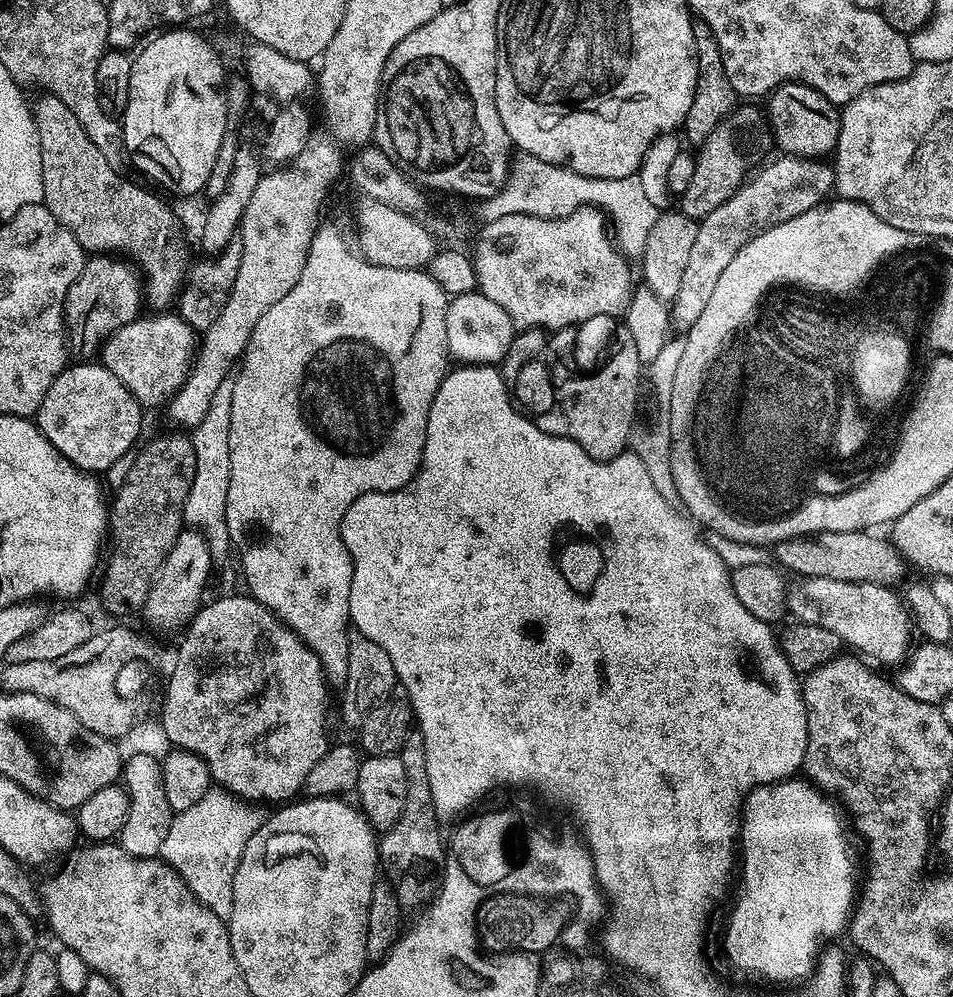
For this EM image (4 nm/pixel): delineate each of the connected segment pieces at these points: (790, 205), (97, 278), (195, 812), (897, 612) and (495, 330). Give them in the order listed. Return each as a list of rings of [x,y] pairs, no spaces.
[[[780,154],[777,157],[777,160],[769,159],[761,163],[733,196],[726,198],[718,210],[710,210],[710,214],[699,221],[698,235],[694,238],[690,259],[686,261],[686,271],[682,274],[682,286],[670,304],[670,320],[675,327],[676,324],[680,327],[677,329],[687,330],[694,326],[694,322],[698,322],[710,294],[722,278],[722,270],[730,266],[734,254],[738,254],[746,242],[768,228],[790,218],[798,218],[798,214],[806,214],[806,210],[825,203],[826,197],[833,191],[836,174],[831,163],[823,164],[823,159],[806,156]]]
[[[116,254],[89,255],[82,266],[82,274],[74,278],[66,294],[64,323],[71,351],[80,355],[77,357],[95,357],[108,336],[141,315],[140,299],[143,301],[146,296],[141,273],[127,259],[119,259],[124,258]]]
[[[213,786],[208,789],[206,794],[202,794],[202,802],[198,802],[198,806],[190,806],[189,809],[182,810],[181,812],[177,812],[173,815],[172,821],[170,822],[170,830],[166,830],[166,842],[162,842],[160,856],[162,857],[164,863],[170,865],[171,868],[173,868],[174,871],[176,871],[179,876],[184,879],[186,886],[196,896],[197,900],[203,902],[204,905],[210,910],[214,910],[214,914],[218,914],[218,918],[222,918],[225,921],[230,918],[230,914],[234,910],[234,874],[238,870],[240,859],[246,850],[246,842],[250,842],[250,838],[254,838],[254,834],[258,829],[260,829],[266,819],[265,813],[262,814],[259,811],[263,812],[259,807],[249,804],[247,801],[232,795],[230,792],[224,791],[223,788]]]
[[[805,576],[795,581],[796,585],[789,587],[786,592],[786,608],[793,616],[793,621],[810,626],[823,626],[826,630],[834,630],[838,638],[842,638],[849,649],[855,650],[861,657],[873,656],[884,664],[897,665],[907,657],[910,651],[908,639],[914,636],[914,628],[910,623],[910,617],[901,602],[888,590],[883,583],[863,584],[862,582],[846,582],[834,578],[814,578]]]
[[[479,290],[451,297],[446,318],[448,319],[446,342],[449,353],[454,354],[455,359],[456,356],[460,359],[457,361],[465,363],[499,365],[504,359],[506,350],[510,350],[512,337],[518,331],[510,314],[506,314],[506,310],[498,306],[498,302],[490,302],[490,298],[483,296]]]

